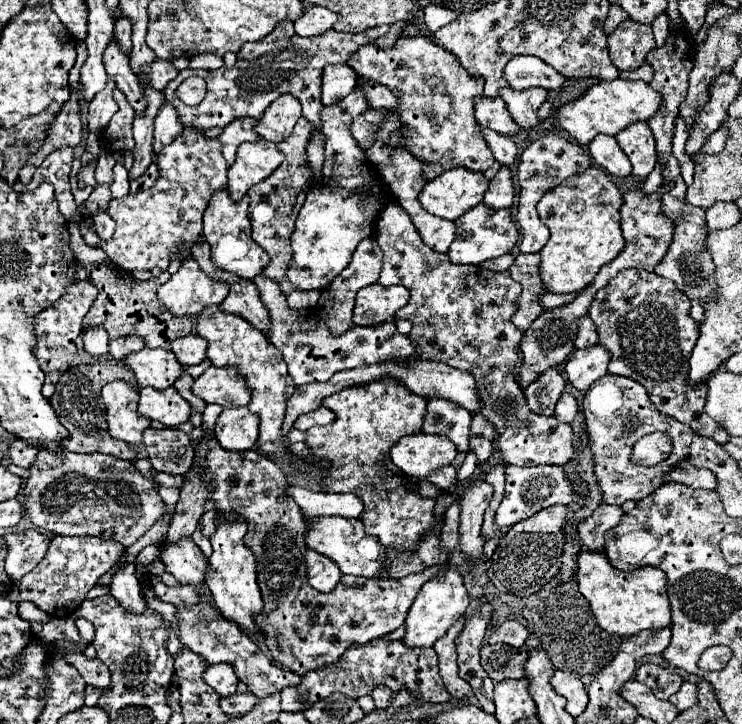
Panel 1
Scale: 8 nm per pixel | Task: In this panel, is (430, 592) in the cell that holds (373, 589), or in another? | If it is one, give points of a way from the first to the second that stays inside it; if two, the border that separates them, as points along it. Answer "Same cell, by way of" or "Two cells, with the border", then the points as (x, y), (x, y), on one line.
Two cells, with the border (405, 624), (408, 612), (420, 588), (430, 578), (437, 576), (439, 571), (445, 568), (445, 565)

